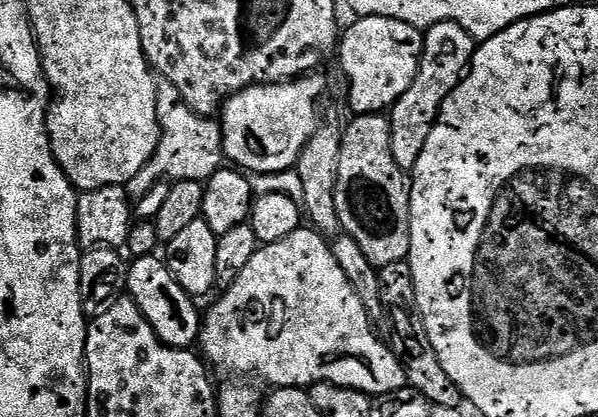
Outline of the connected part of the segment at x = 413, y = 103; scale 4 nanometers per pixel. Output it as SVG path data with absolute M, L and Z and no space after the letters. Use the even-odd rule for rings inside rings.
M440 22L430 26L424 31L423 37L425 51L421 54L421 71L408 92L391 107L393 155L406 172L412 171L413 165L419 160L447 96L451 96L451 92L469 73L473 54L478 48L473 35L458 22Z

